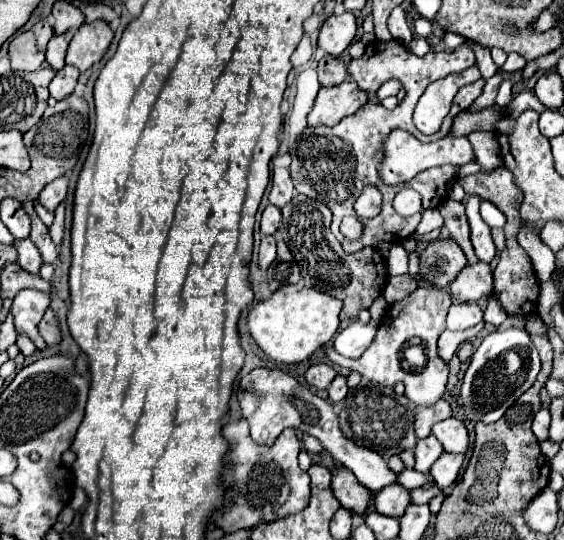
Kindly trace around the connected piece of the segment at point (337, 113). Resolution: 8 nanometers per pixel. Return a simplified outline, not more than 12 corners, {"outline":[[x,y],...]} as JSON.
{"outline":[[351,79],[319,89],[309,127],[331,127],[367,101]]}

